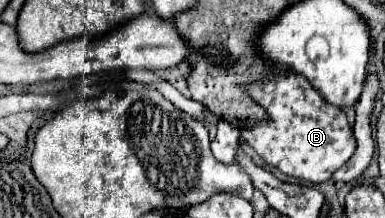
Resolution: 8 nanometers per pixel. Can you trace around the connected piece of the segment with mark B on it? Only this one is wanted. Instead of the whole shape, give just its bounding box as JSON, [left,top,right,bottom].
[241,70,357,182]

